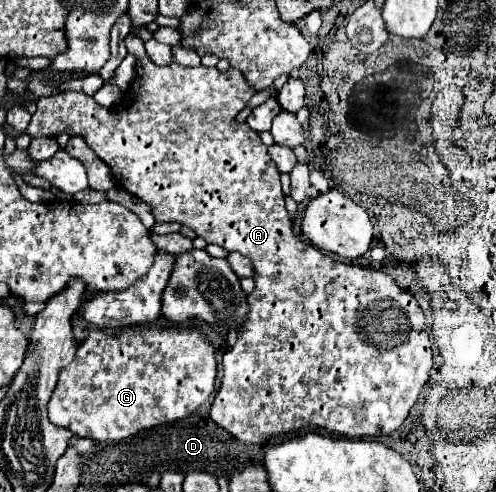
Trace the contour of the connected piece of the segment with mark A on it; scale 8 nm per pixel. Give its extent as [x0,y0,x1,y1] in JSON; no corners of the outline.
[26,34,432,444]

